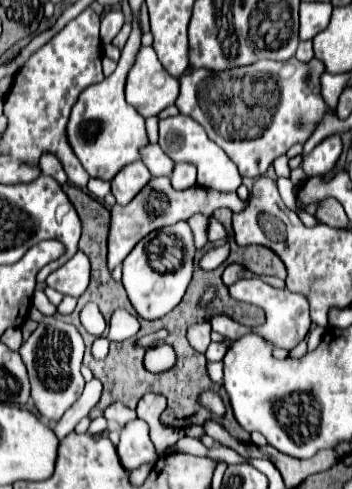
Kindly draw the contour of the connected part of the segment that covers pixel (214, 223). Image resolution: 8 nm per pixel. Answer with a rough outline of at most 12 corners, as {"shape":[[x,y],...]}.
{"shape":[[214,216],[208,218],[208,242],[218,242],[226,236]]}

